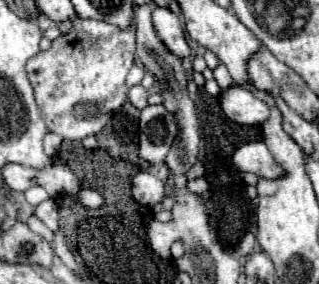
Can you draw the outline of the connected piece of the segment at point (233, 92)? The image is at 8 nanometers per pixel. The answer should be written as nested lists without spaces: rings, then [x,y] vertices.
[[[230,87],[220,93],[220,105],[228,119],[238,125],[262,125],[270,117],[270,107],[258,99],[252,91],[242,87]]]

